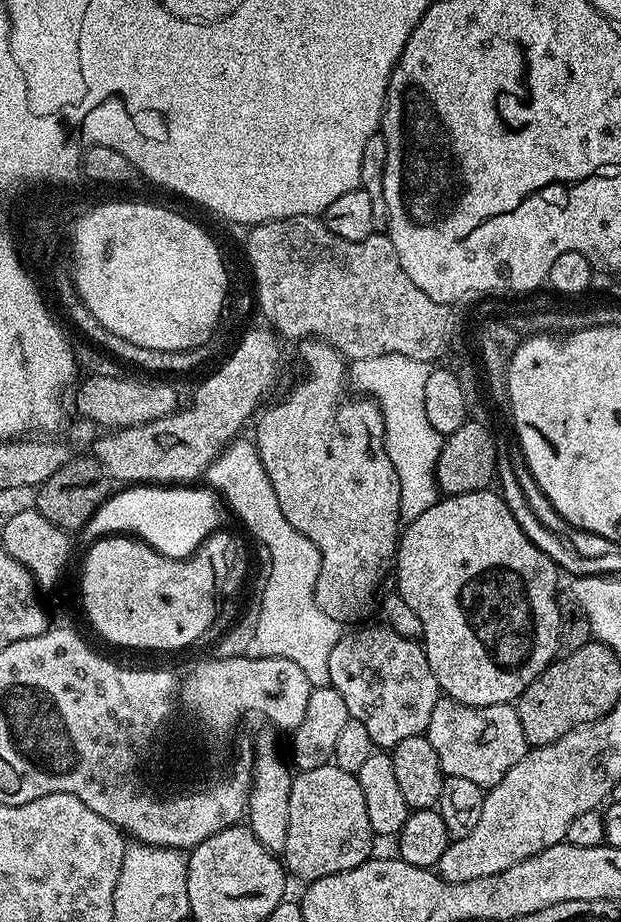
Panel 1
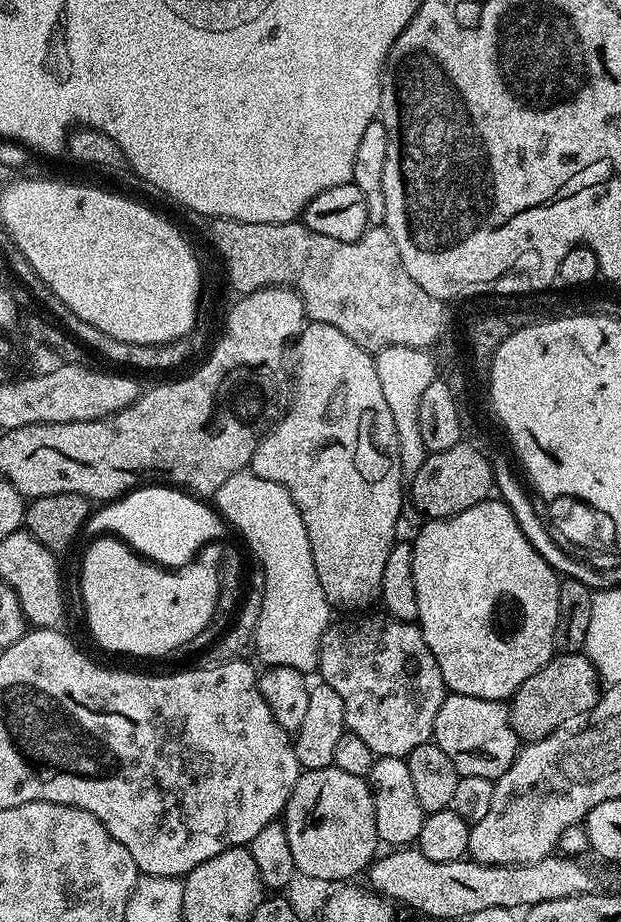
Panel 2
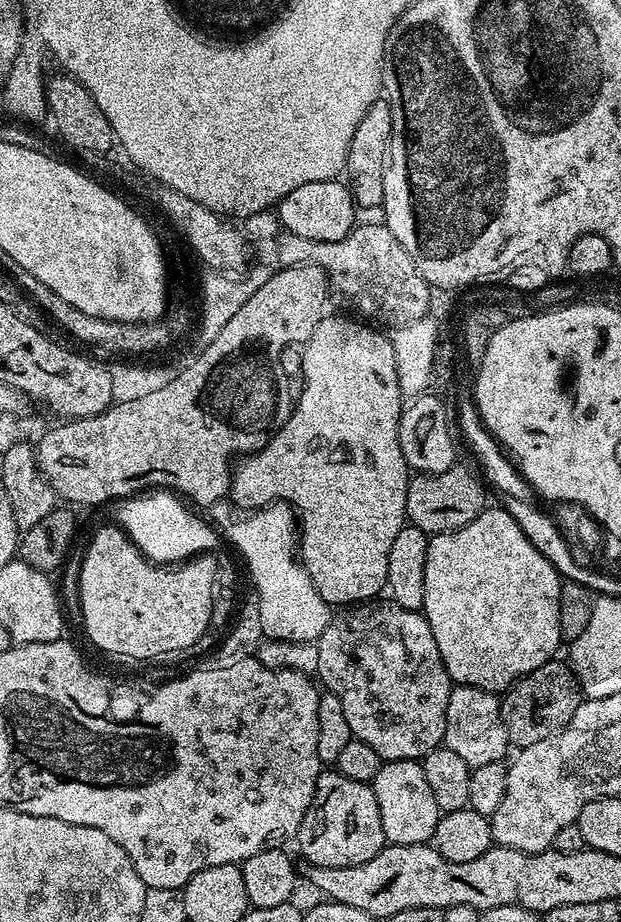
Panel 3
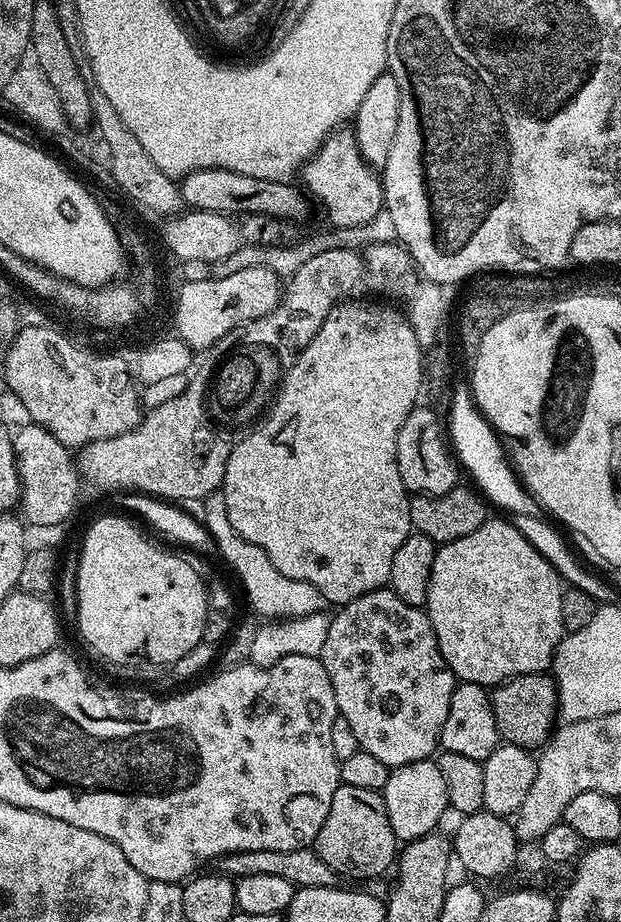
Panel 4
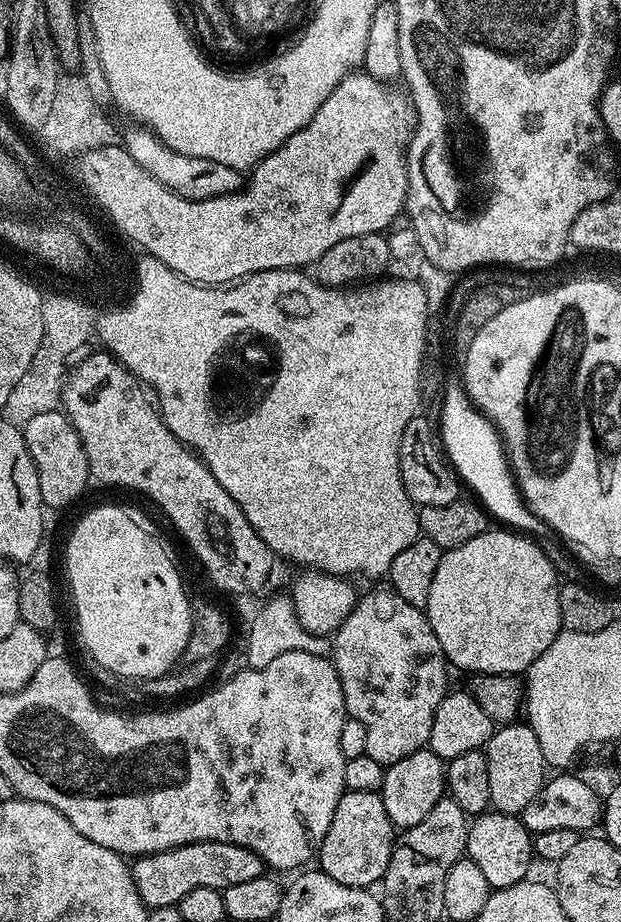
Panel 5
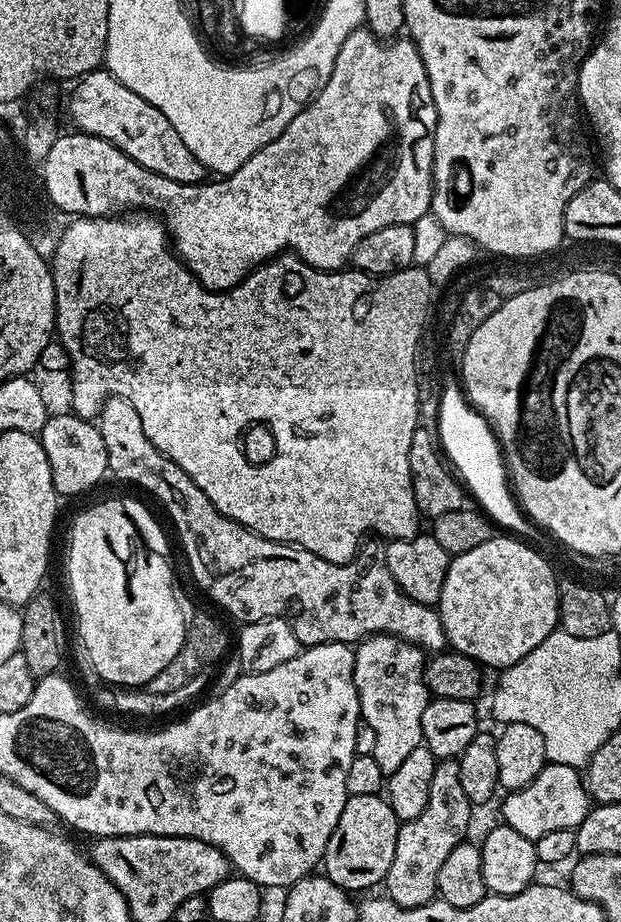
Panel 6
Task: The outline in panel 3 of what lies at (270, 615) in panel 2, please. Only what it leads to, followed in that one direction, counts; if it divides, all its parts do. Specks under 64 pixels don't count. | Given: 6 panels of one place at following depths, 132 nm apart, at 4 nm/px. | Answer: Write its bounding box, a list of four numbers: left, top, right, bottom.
[210,499,334,644]

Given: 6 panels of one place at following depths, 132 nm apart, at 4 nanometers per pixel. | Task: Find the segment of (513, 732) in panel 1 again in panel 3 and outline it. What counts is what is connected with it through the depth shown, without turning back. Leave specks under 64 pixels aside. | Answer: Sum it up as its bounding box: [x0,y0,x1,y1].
[443,684,510,769]

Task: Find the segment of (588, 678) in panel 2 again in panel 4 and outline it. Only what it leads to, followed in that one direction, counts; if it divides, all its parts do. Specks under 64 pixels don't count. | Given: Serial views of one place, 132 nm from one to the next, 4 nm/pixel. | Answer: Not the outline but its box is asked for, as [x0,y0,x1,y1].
[491,672,558,750]

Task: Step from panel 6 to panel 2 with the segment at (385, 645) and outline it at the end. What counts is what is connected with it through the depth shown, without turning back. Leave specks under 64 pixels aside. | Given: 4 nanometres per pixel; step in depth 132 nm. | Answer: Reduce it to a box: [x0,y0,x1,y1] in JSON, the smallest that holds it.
[318,614,446,758]

